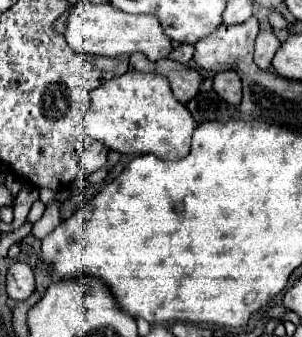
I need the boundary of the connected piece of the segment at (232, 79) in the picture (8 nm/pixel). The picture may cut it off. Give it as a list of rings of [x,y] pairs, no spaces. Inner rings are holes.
[[[234,70],[218,72],[214,76],[214,90],[230,104],[238,106],[242,102],[242,80]]]

